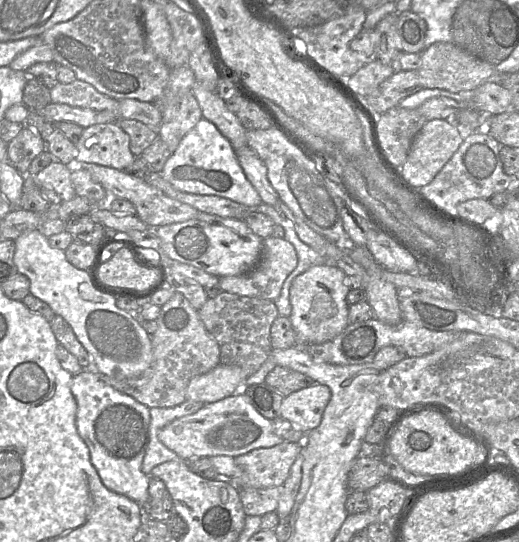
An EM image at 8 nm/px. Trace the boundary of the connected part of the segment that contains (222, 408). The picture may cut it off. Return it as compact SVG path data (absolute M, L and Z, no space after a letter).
M242 391L205 404L191 415L175 419L159 431L158 439L186 462L219 455L235 458L254 449L269 448L285 442L274 433L272 421L262 416Z

